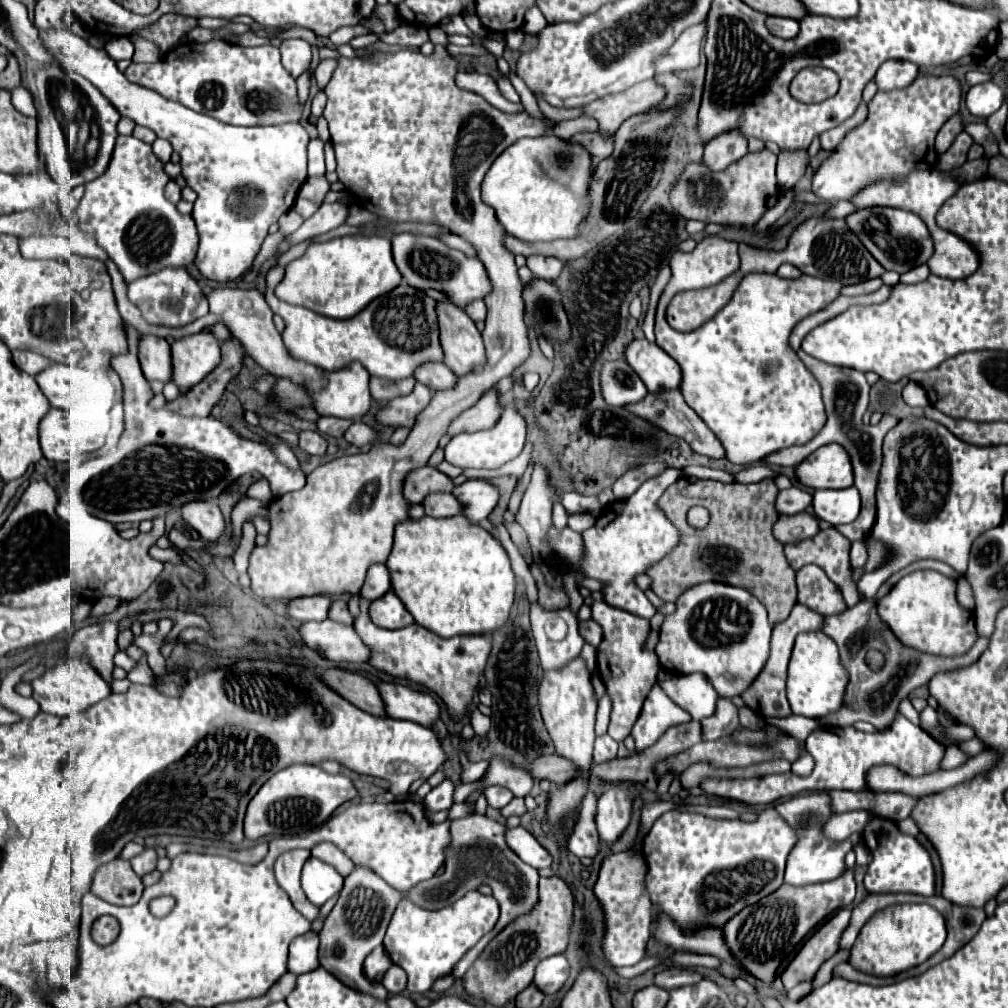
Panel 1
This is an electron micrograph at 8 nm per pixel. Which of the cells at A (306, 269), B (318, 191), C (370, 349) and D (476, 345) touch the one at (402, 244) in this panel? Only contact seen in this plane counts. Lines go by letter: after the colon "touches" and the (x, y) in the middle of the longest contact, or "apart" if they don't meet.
A: touches (393, 260)
B: apart
C: touches (412, 286)
D: touches (455, 303)

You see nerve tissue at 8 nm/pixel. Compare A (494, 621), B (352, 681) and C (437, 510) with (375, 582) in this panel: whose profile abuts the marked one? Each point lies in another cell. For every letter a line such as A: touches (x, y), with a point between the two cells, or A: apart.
A: touches (388, 576)
B: apart
C: apart

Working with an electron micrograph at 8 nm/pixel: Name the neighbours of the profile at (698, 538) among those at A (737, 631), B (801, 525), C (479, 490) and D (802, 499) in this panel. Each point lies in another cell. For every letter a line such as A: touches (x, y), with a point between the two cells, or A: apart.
A: touches (732, 585)
B: touches (772, 532)
C: apart
D: touches (774, 503)

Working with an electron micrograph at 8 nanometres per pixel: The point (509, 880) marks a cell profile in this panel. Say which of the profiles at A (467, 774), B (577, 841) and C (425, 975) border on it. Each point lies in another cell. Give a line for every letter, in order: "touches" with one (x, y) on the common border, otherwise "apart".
A: apart
B: apart
C: touches (441, 907)

